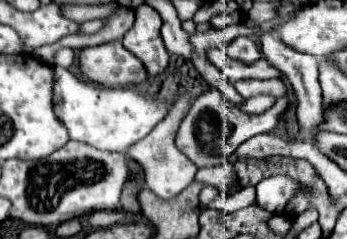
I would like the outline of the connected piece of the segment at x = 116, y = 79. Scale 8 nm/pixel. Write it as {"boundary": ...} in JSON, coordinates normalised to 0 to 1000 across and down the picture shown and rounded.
{"boundary":[[[349,172],[228,213],[233,297],[303,364],[395,356],[424,331],[418,272],[366,213]]]}

